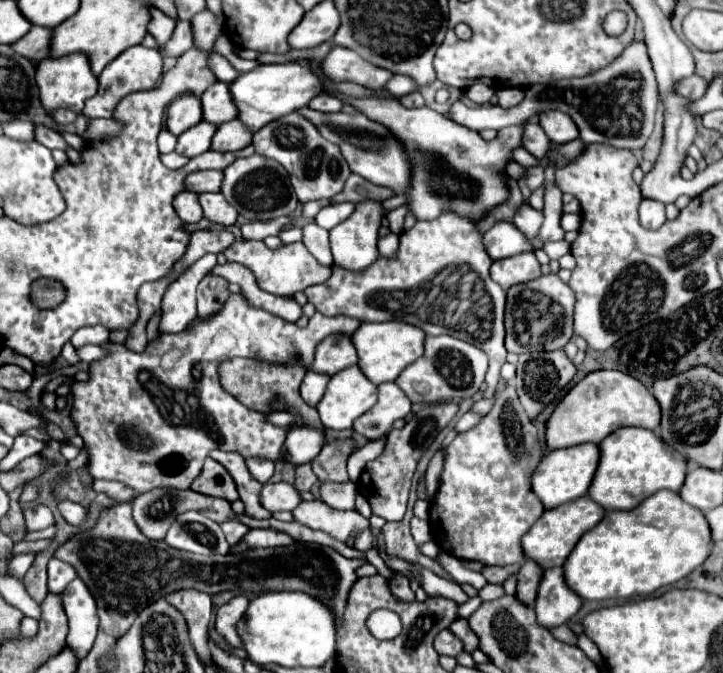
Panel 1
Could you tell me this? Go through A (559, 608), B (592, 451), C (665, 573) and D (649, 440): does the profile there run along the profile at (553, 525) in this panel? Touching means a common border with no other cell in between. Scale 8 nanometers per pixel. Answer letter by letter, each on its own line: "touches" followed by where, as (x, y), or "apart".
A: touches (552, 567)
B: touches (566, 502)
C: touches (581, 536)
D: touches (596, 502)

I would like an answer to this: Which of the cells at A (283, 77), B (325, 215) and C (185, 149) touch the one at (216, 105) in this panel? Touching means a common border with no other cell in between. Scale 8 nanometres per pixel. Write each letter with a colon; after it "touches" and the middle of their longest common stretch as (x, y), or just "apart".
A: touches (232, 100)
B: apart
C: touches (209, 122)

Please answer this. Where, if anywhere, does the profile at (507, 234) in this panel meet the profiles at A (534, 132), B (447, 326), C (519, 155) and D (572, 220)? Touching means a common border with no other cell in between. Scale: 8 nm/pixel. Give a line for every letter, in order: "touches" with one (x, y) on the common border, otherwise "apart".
A: apart
B: touches (485, 250)
C: apart
D: apart

